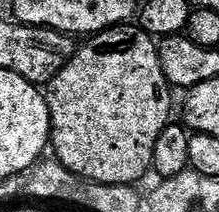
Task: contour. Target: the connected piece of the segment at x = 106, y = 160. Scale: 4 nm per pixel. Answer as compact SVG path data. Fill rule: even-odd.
M138 25L102 30L84 42L45 86L51 117L49 146L57 161L81 178L130 186L152 169L157 136L172 121L173 90L162 70L156 39Z

